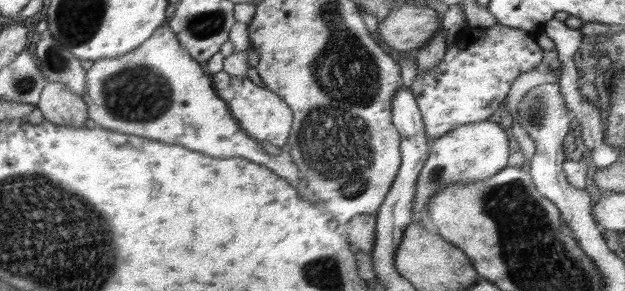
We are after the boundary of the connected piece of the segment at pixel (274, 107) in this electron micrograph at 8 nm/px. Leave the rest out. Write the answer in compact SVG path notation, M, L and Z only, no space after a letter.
M221 70L211 75L214 90L217 95L226 101L232 116L238 121L241 129L256 141L269 141L277 147L287 144L291 133L292 109L269 88L260 87L247 76L232 76Z

